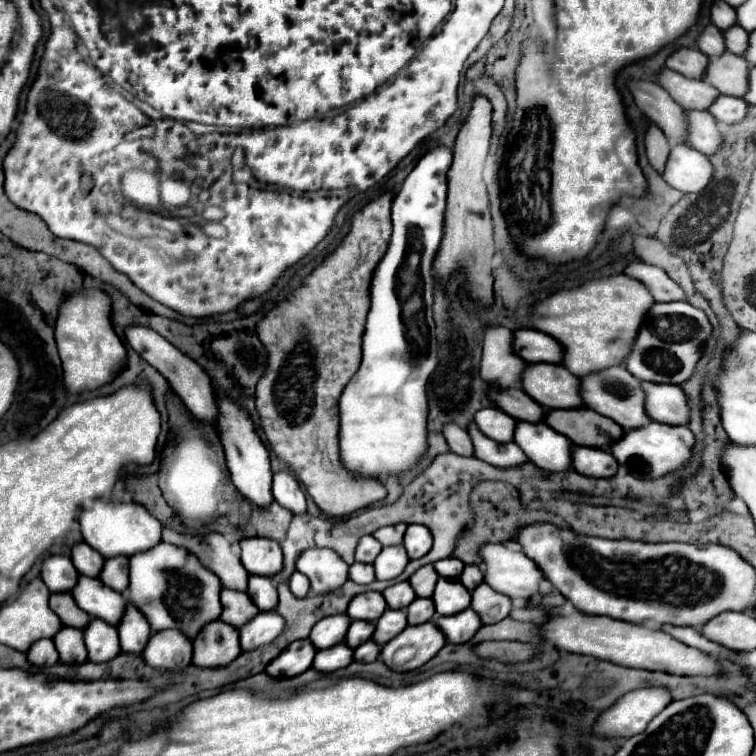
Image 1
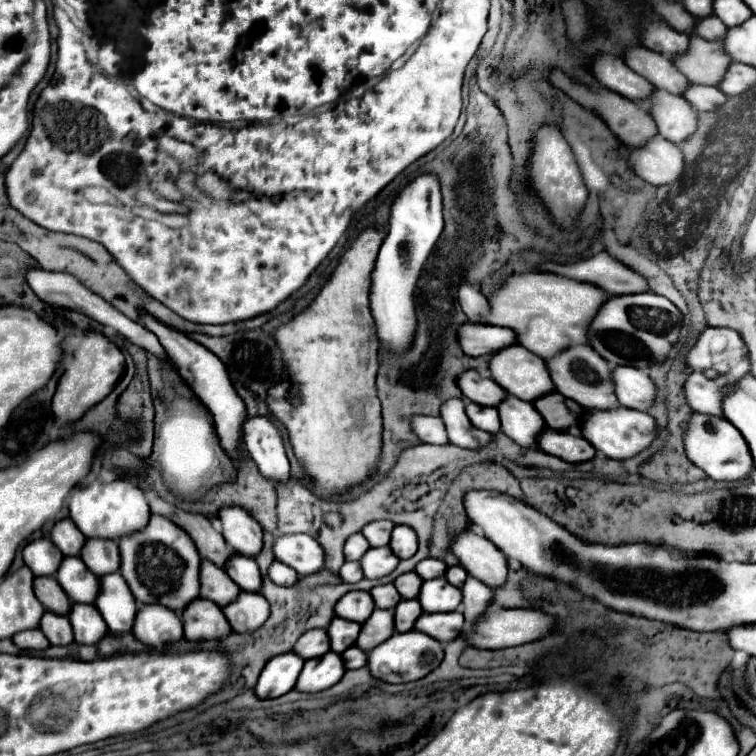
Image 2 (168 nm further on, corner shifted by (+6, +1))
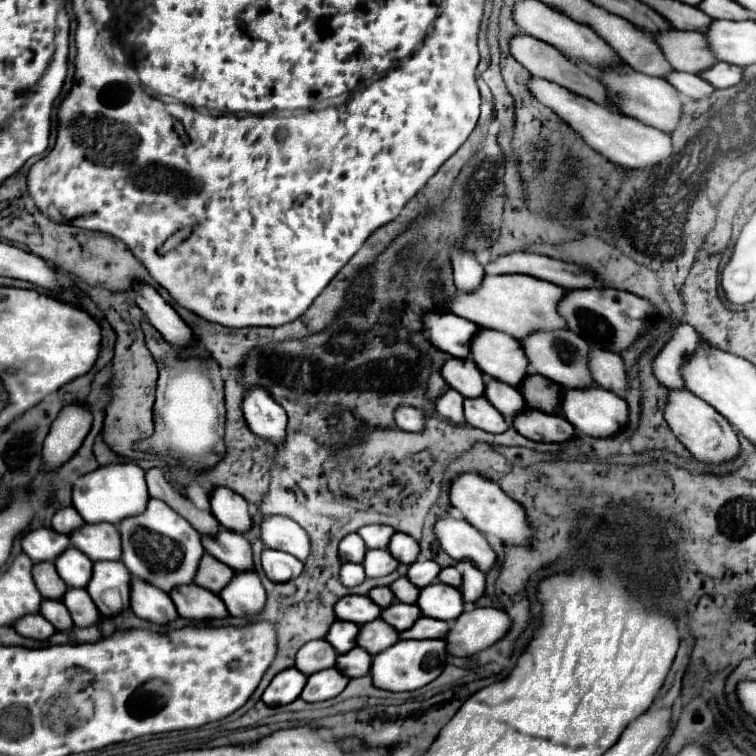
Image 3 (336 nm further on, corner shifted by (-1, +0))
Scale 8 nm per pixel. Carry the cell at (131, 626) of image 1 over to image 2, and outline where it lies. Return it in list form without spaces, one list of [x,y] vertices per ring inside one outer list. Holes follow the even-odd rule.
[[[121,573],[105,575],[101,581],[101,595],[97,595],[95,607],[105,619],[111,633],[127,633],[133,629],[133,619],[137,615],[137,603],[129,591],[129,585]]]

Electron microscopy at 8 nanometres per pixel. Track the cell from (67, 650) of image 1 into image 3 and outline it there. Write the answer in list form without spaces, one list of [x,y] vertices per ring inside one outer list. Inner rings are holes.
[[[44,600],[42,606],[40,606],[40,614],[58,630],[58,632],[64,632],[64,630],[70,630],[74,624],[72,624],[72,618],[68,614],[68,608],[64,608],[62,602],[58,600]]]

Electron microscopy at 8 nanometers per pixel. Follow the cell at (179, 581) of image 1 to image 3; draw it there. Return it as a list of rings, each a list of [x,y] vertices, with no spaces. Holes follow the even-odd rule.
[[[152,498],[146,512],[122,520],[118,524],[118,532],[122,536],[122,562],[136,580],[148,582],[166,594],[182,584],[194,582],[196,564],[200,564],[206,552],[200,534],[162,500]]]

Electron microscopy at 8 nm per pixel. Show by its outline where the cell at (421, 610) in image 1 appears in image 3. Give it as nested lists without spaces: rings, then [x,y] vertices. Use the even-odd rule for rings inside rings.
[[[394,602],[386,610],[382,610],[384,620],[398,628],[398,632],[404,632],[414,626],[414,622],[420,618],[420,608],[416,604],[404,604],[404,602]]]

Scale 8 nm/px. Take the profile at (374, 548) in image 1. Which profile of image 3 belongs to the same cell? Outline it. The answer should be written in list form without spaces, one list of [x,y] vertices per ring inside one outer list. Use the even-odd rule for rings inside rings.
[[[348,534],[340,542],[340,558],[342,562],[362,563],[366,554],[366,544],[358,534]]]

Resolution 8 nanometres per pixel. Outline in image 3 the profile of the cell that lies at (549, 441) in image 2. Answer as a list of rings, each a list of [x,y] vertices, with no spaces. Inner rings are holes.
[[[528,408],[524,416],[518,416],[512,426],[534,442],[570,442],[576,438],[574,426],[562,414],[552,416],[532,408]]]

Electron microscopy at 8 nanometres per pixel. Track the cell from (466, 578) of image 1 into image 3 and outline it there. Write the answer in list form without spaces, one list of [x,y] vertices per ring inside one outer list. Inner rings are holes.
[[[450,566],[450,568],[442,568],[442,572],[440,572],[438,580],[440,580],[440,582],[444,582],[444,584],[448,584],[448,586],[458,588],[458,586],[462,584],[462,574],[458,572],[458,568]]]

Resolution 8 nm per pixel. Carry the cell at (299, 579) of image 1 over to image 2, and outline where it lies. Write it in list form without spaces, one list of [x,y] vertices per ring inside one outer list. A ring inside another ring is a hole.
[[[275,559],[275,561],[269,565],[269,579],[271,579],[273,583],[277,583],[277,585],[289,587],[289,585],[293,585],[293,583],[299,579],[299,575],[297,575],[295,569],[291,569],[289,565],[285,565],[285,563],[281,563],[281,561]]]

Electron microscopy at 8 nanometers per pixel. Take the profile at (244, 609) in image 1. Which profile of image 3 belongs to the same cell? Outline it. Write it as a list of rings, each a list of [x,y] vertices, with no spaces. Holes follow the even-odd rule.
[[[204,554],[194,582],[214,594],[220,594],[232,582],[232,578],[234,578],[232,574],[234,572],[226,564],[220,564],[220,560],[216,560],[214,556]]]

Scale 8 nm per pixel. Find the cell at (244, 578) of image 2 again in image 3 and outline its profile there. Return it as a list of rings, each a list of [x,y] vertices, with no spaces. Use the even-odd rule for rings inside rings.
[[[222,530],[220,536],[212,536],[212,538],[202,536],[202,544],[208,554],[216,556],[220,562],[224,562],[226,566],[230,566],[236,572],[254,570],[252,548],[244,536]]]

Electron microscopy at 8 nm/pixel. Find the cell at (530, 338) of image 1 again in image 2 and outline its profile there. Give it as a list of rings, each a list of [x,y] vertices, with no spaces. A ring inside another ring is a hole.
[[[469,321],[465,327],[461,327],[461,347],[469,357],[491,355],[513,343],[517,343],[515,333],[505,327],[495,327],[495,325],[475,327],[475,323]]]

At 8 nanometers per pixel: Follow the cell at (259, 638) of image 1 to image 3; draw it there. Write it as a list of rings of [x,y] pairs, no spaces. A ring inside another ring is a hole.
[[[236,572],[232,584],[220,592],[228,612],[236,618],[250,618],[264,610],[266,592],[256,572]]]

